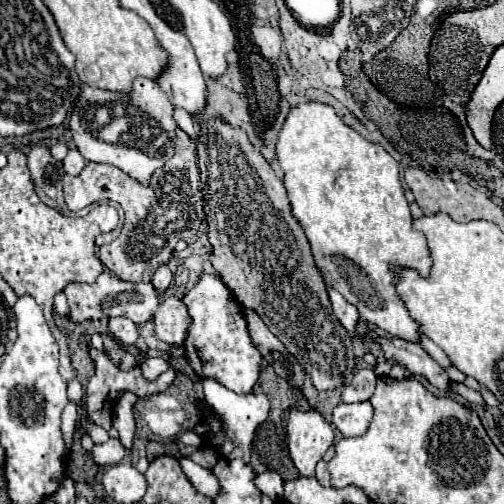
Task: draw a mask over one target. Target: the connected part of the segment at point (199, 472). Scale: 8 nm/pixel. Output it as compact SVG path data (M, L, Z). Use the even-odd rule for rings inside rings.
M183 460L181 464L183 464L187 478L201 494L205 494L209 498L215 498L219 494L219 480L215 480L215 474L211 470L205 470L191 460Z

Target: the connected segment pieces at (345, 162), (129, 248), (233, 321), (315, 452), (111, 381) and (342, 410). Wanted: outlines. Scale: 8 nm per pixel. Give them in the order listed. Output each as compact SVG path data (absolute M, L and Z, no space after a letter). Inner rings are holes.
M315 100L297 104L289 110L277 136L275 152L283 170L283 184L291 202L291 214L301 224L311 244L315 264L321 270L325 282L329 282L331 288L355 304L363 320L377 324L393 336L417 342L419 326L409 318L407 308L399 300L391 282L389 266L401 264L407 268L417 268L421 276L427 276L431 268L431 256L423 232L413 230L411 226L409 204L403 196L403 186L399 180L399 162L389 156L381 144L365 140L351 126L343 124L333 106Z
M175 130L175 156L153 174L149 186L141 186L137 180L131 180L115 166L89 162L79 176L63 178L65 204L71 211L79 211L94 202L115 200L125 210L125 224L121 234L113 244L99 248L99 260L105 268L117 274L121 280L131 282L151 282L155 270L165 264L179 238L191 238L201 226L203 220L203 194L199 182L197 154L193 140L181 130Z
M205 274L195 288L191 288L185 296L183 302L189 308L191 314L191 328L185 340L185 356L193 370L201 378L215 378L229 390L247 394L251 392L253 384L259 380L259 370L261 370L261 354L253 346L249 332L247 332L247 322L243 318L243 308L231 294L231 290L223 284L219 276Z
M291 410L287 416L287 446L301 476L315 476L315 464L333 444L335 432L323 414L311 410Z
M89 348L89 352L91 352L91 358L93 358L93 362L95 362L95 373L93 374L93 378L89 380L89 384L87 384L87 416L97 424L97 426L103 426L105 430L109 430L111 428L111 404L113 404L113 400L117 398L117 394L121 392L121 390L131 390L131 392L135 392L139 398L147 398L147 396L151 396L151 394L155 394L155 392L165 392L167 388L169 388L169 384L173 382L173 378L175 378L175 372L173 372L173 368L169 368L165 374L159 374L159 378L157 380L147 380L145 376L143 376L143 372L141 372L141 368L139 366L135 366L133 370L129 370L129 372L121 372L109 358L107 358L107 354L105 352L101 352L101 350L95 350L95 348Z
M371 402L357 404L339 404L333 410L333 422L343 436L361 436L373 420Z

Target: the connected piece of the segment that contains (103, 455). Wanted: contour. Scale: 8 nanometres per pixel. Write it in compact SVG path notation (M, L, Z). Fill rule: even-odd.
M109 438L105 444L97 444L93 446L93 458L99 466L113 466L119 464L125 458L127 450L123 448L123 444L119 440Z

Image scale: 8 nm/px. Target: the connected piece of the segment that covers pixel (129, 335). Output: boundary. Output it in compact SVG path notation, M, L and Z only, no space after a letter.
M125 317L110 318L108 328L111 330L111 334L125 346L133 346L137 342L137 338L139 338L137 326Z

